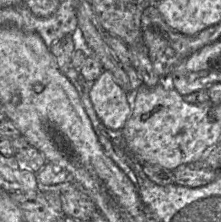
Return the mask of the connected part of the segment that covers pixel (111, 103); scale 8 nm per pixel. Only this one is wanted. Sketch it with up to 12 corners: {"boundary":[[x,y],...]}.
{"boundary":[[102,71],[89,96],[104,125],[122,130],[131,114],[130,94]]}

